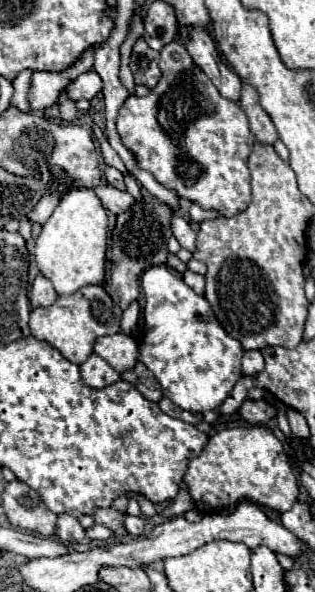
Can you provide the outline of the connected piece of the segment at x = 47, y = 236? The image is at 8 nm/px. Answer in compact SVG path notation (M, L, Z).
M72 189L62 197L36 239L36 265L52 281L58 295L72 295L84 285L98 285L104 279L106 237L108 217L94 189Z

